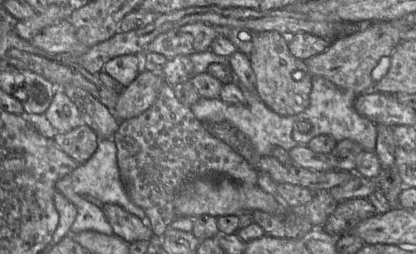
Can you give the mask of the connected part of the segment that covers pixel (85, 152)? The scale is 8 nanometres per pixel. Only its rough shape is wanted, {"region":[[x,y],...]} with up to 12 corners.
{"region":[[88,125],[57,133],[53,141],[79,165],[99,137]]}

